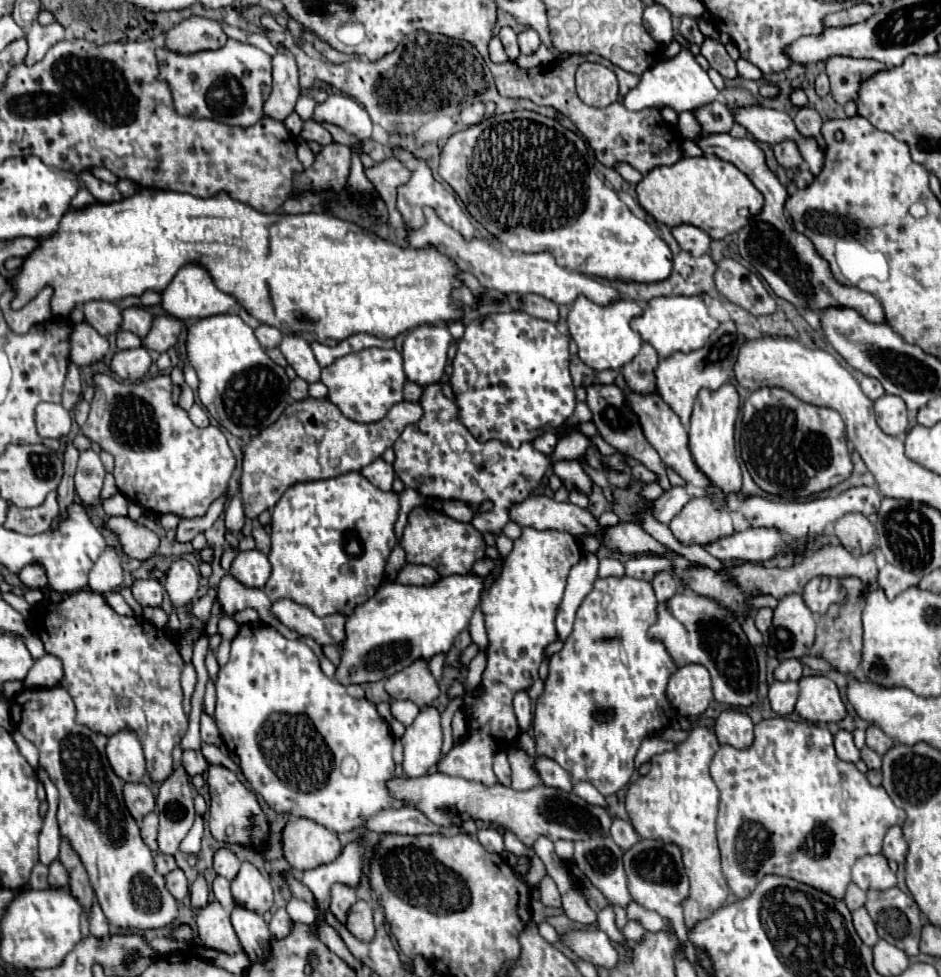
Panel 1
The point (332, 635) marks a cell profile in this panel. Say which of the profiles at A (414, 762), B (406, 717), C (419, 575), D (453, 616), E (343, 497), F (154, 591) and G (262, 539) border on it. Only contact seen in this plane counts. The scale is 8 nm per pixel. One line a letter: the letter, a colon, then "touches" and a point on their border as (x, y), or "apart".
A: apart
B: apart
C: apart
D: touches (345, 630)
E: touches (310, 608)
F: apart
G: apart

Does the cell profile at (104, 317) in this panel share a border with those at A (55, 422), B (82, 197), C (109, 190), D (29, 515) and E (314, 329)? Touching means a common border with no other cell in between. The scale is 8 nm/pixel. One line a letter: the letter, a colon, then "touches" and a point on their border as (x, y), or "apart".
A: apart
B: apart
C: apart
D: apart
E: touches (100, 300)

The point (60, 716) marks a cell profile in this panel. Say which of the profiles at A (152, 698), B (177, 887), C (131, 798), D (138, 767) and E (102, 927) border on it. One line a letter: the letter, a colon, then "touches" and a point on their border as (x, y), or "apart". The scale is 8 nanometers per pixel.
A: touches (76, 714)
B: touches (169, 891)
C: touches (127, 807)
D: touches (109, 762)
E: touches (104, 913)

